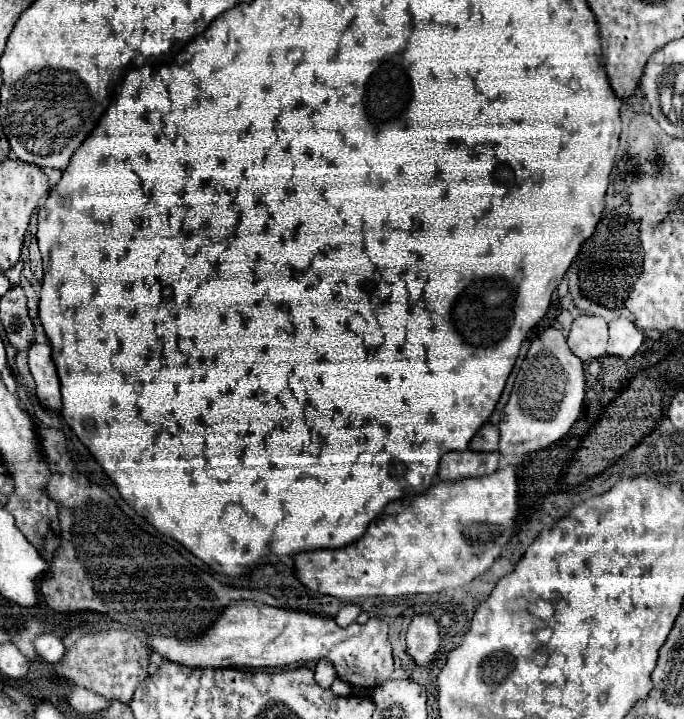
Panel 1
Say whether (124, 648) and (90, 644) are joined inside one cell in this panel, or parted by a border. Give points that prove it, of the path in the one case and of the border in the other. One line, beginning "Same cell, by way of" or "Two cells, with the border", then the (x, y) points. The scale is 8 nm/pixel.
Same cell, by way of (107, 644)

